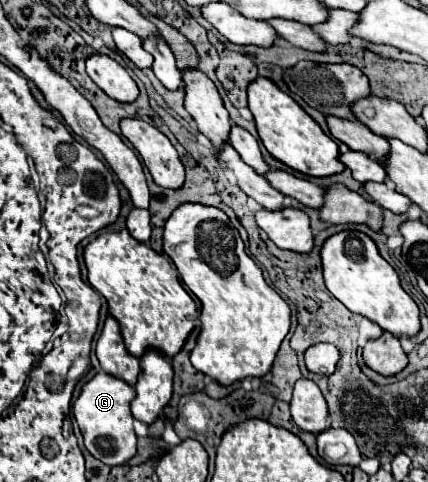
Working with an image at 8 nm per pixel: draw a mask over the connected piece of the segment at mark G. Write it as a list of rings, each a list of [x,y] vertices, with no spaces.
[[[99,372],[93,380],[89,380],[83,386],[81,396],[73,404],[73,416],[83,434],[85,448],[89,450],[91,456],[95,456],[107,466],[121,466],[135,456],[137,436],[133,432],[133,416],[129,410],[133,398],[135,398],[133,386],[105,372]]]

